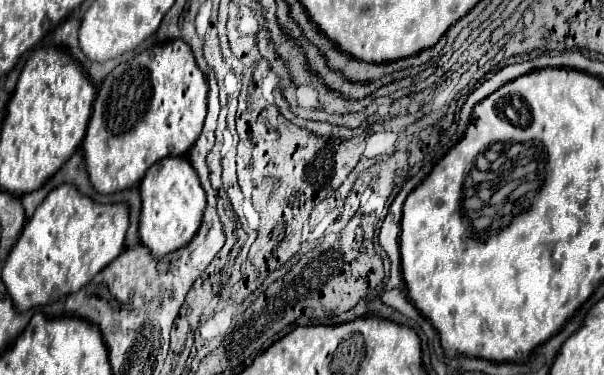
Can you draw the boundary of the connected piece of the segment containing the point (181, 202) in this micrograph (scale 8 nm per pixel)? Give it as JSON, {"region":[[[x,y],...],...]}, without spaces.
{"region":[[[164,158],[154,164],[140,184],[140,194],[140,240],[156,258],[186,246],[194,238],[206,210],[206,196],[198,174],[186,158]]]}

